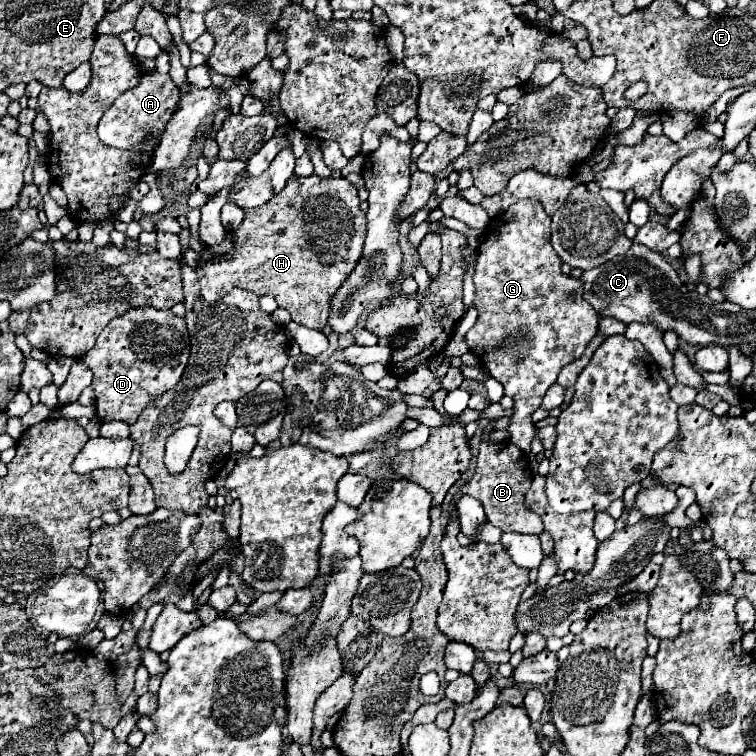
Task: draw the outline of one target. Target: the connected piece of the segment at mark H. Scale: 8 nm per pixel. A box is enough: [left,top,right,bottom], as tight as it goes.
[196,174,366,330]

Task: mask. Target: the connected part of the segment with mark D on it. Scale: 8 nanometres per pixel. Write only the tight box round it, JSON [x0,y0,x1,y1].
[82,306,188,424]

